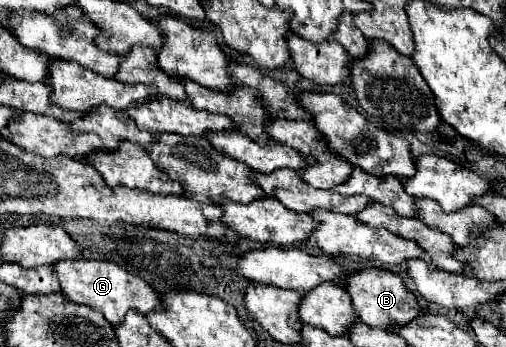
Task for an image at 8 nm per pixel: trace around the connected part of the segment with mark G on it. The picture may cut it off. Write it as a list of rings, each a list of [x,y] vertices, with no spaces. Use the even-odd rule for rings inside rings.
[[[66,259],[66,261],[60,261],[56,267],[52,267],[52,271],[58,275],[62,293],[70,301],[98,309],[112,325],[122,323],[128,309],[136,309],[138,313],[146,315],[148,311],[154,311],[160,307],[160,295],[144,279],[124,271],[122,267],[118,267],[112,261]]]

